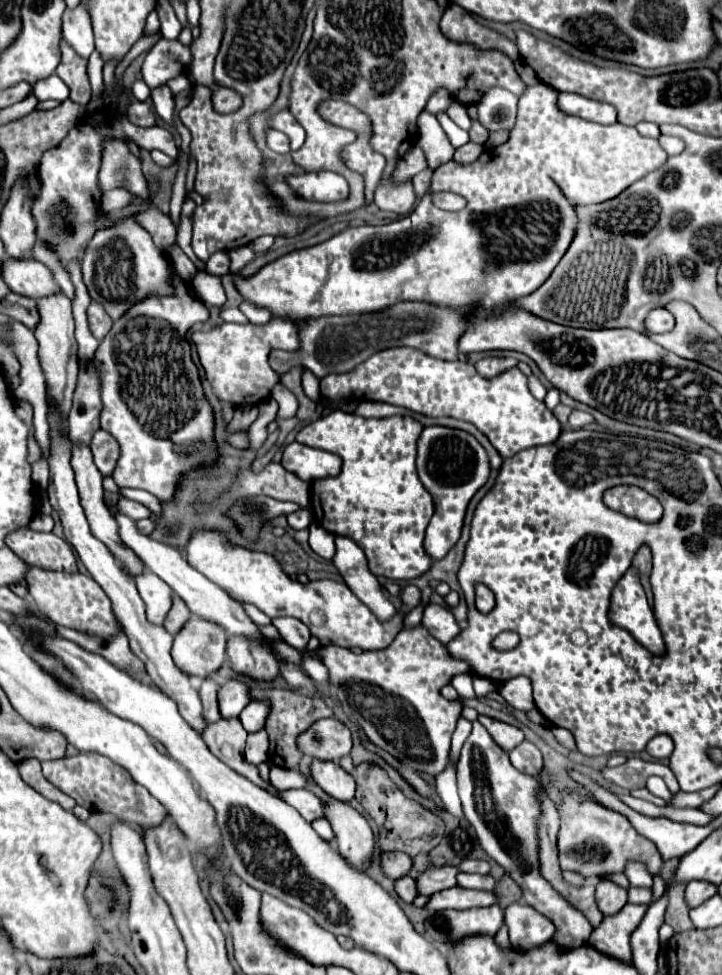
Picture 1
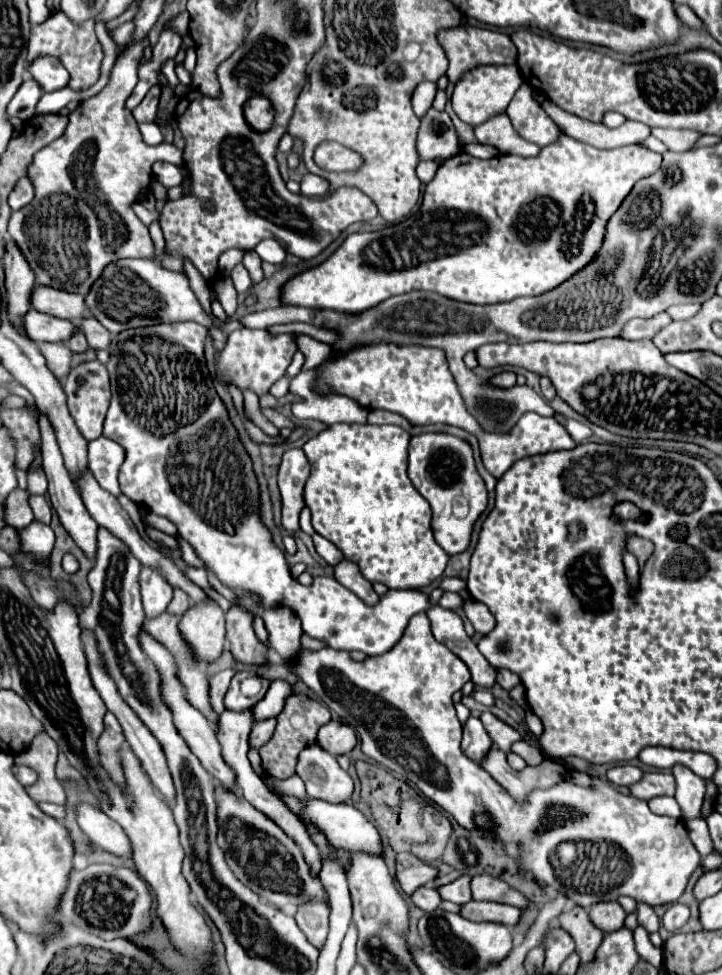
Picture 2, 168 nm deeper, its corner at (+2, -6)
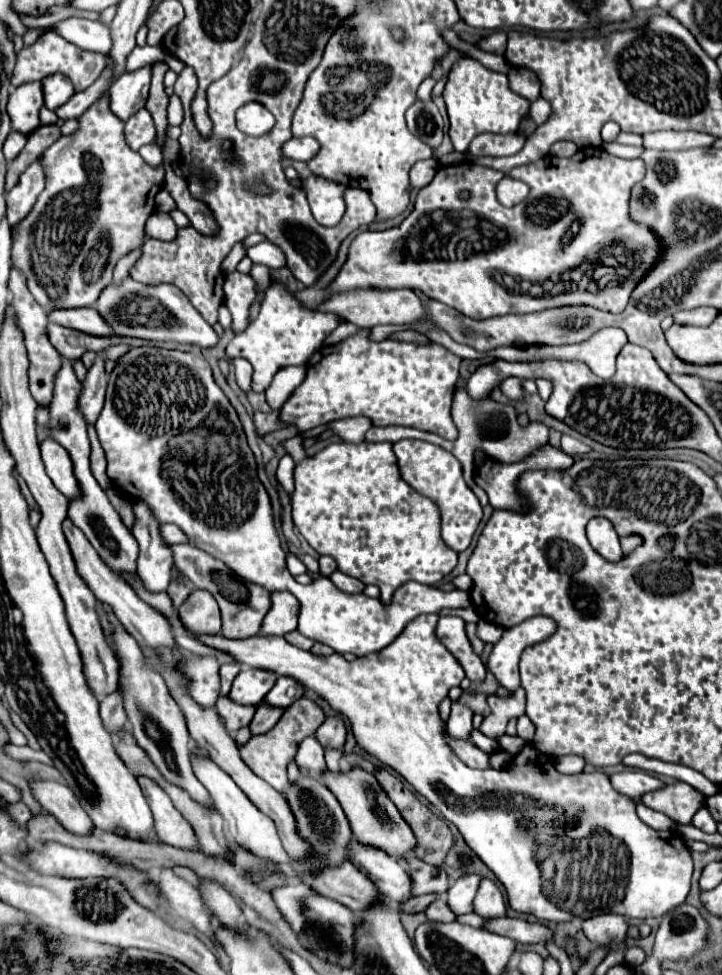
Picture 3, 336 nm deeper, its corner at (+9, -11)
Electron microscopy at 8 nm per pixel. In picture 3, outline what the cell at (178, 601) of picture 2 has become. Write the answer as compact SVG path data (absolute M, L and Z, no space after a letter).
M171 581L169 583L169 589L167 589L167 593L169 593L169 597L171 597L171 601L173 601L173 609L177 611L179 607L181 607L181 603L189 597L189 593L191 593L191 587L189 585L185 585L185 581Z

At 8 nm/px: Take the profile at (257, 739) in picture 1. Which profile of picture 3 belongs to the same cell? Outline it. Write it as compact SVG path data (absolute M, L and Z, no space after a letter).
M261 703L261 705L257 707L257 713L255 713L251 725L249 725L251 735L263 735L263 733L267 733L269 729L273 729L275 723L279 721L281 713L283 713L283 709L269 707L269 705L263 705L263 703Z

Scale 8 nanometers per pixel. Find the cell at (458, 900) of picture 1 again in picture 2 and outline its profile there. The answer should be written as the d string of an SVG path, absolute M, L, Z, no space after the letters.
M476 902L462 906L462 916L472 922L498 922L504 926L516 926L522 918L522 912L508 904L498 902Z

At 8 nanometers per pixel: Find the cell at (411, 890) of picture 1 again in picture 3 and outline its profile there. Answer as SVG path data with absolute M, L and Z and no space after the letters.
M437 897L427 909L425 909L425 915L429 921L443 921L443 923L451 923L455 921L455 913L449 911L447 903L443 897Z

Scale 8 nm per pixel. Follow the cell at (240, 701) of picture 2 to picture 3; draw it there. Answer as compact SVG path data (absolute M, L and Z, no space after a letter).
M241 669L233 681L229 699L239 705L259 705L261 699L271 691L275 685L275 675L261 669Z

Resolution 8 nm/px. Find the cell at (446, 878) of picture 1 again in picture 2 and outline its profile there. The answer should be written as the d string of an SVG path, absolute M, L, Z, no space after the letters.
M460 876L458 880L446 884L446 886L440 886L438 892L444 900L448 902L454 902L454 904L466 904L472 900L472 892L470 892L470 876Z

